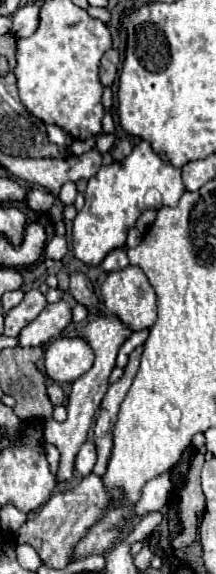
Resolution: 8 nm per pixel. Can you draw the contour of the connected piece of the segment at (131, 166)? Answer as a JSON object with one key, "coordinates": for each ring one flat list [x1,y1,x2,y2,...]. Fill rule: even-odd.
{"coordinates":[[140,142,134,146,132,154,118,164,102,166,90,180,84,192,86,204,74,218,74,256,84,264,96,266,104,260,104,256,112,248,122,248,126,244,126,232,136,224,136,218,146,208,144,196,150,188,156,188,162,194,162,206,176,206,184,184,180,178,180,170,164,164,158,154,150,148,148,142]]}

